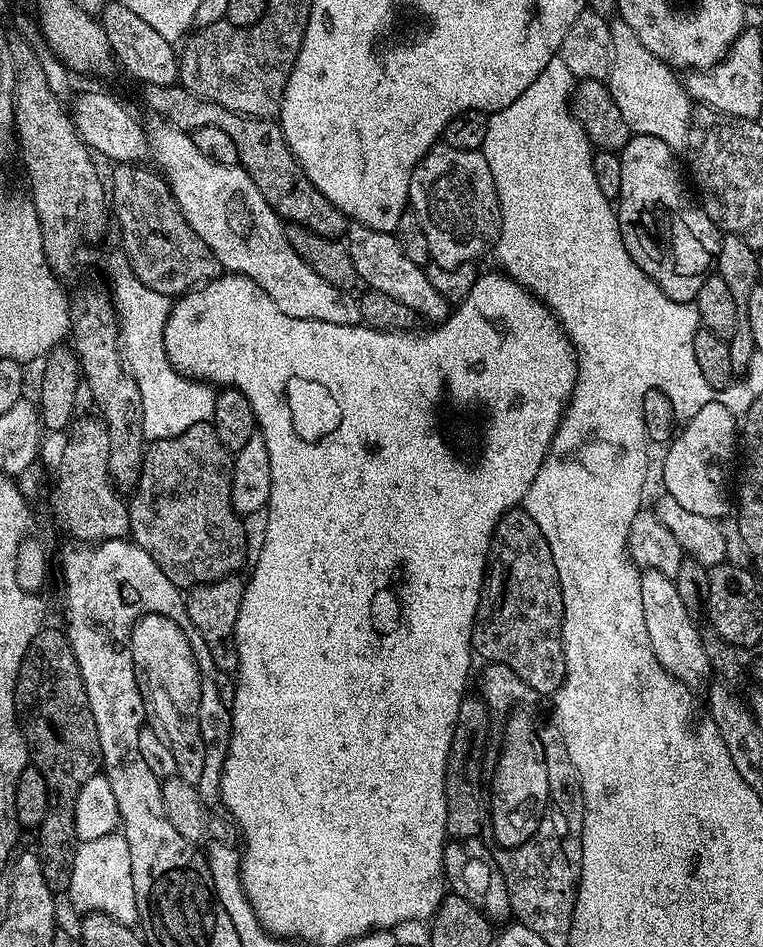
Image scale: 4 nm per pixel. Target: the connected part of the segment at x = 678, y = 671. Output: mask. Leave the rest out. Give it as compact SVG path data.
M644 570L640 572L640 593L642 594L642 614L646 622L646 634L650 638L650 650L654 650L654 658L658 658L660 665L665 668L671 676L685 682L692 680L704 680L710 673L708 662L708 651L704 648L704 636L696 629L692 621L693 613L682 602L682 598L676 589L675 579L667 572L655 570Z

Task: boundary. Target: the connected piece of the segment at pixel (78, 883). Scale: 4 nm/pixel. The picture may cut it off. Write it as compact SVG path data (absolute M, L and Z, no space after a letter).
M119 831L77 843L72 853L72 877L66 882L66 888L80 914L101 912L129 926L139 921L140 911L134 898L134 878L130 870L130 846Z

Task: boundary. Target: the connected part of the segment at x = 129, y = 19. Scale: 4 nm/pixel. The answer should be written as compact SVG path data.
M108 2L104 5L102 13L102 23L104 33L112 47L112 55L117 65L121 64L130 75L136 80L141 80L144 86L153 84L154 86L162 86L163 88L175 85L180 78L180 61L178 52L173 41L162 38L162 34L158 34L158 30L154 30L154 26L149 26L143 18L138 18L138 14L134 14L134 10L126 10L126 6L122 6L118 2Z

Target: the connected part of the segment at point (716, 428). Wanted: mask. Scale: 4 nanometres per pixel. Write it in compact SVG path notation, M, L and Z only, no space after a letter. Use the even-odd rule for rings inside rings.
M720 400L712 401L702 406L683 428L684 430L671 441L662 478L667 488L665 490L669 497L672 497L688 512L715 520L721 519L730 508L726 488L728 482L722 478L723 466L726 465L734 448L735 413L727 403L720 403Z

